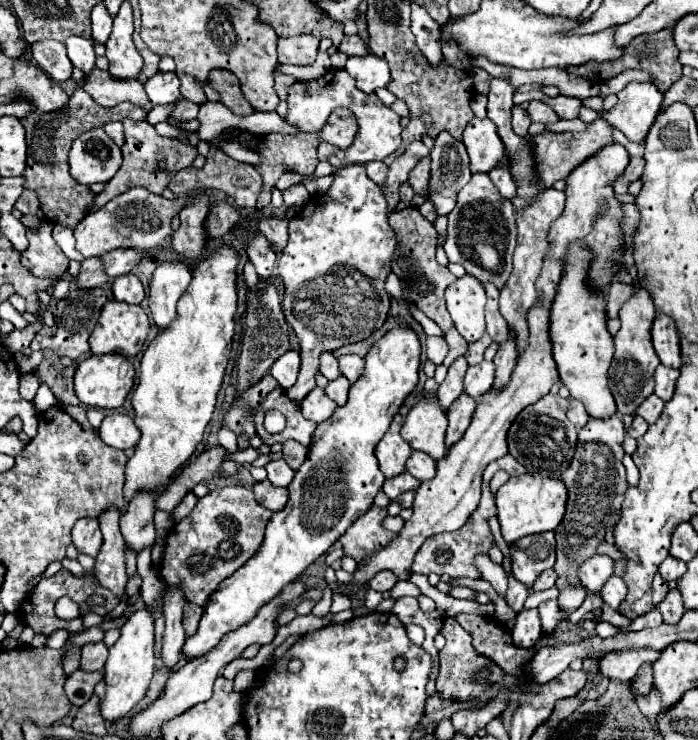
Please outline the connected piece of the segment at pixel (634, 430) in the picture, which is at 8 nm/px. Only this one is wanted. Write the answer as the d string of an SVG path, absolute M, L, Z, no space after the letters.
M635 416L635 418L633 418L633 424L627 428L627 434L633 436L633 438L641 438L641 436L647 432L647 428L649 428L649 424L647 424L643 418Z

